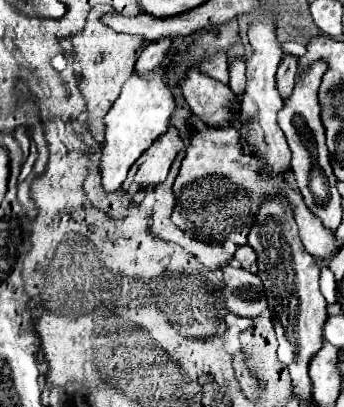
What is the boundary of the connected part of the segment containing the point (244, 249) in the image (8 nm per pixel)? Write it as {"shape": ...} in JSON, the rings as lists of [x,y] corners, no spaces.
{"shape":[[[239,246],[235,252],[235,258],[241,262],[241,266],[253,274],[257,274],[257,262],[255,262],[255,252],[251,246]]]}

